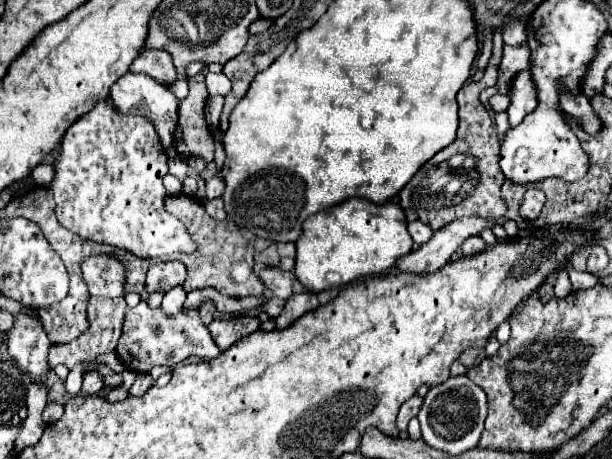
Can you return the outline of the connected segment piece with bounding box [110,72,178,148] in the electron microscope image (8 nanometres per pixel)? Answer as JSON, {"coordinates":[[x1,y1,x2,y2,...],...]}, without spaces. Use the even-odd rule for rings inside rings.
{"coordinates":[[128,72,112,86,110,100,112,100,112,106,120,114,140,114,146,120,150,120,154,124,164,148,168,148,172,144,172,134,174,134,174,128,176,128,176,122,178,122,178,100,176,100,176,96,172,94,170,88,160,86,150,76]]}

